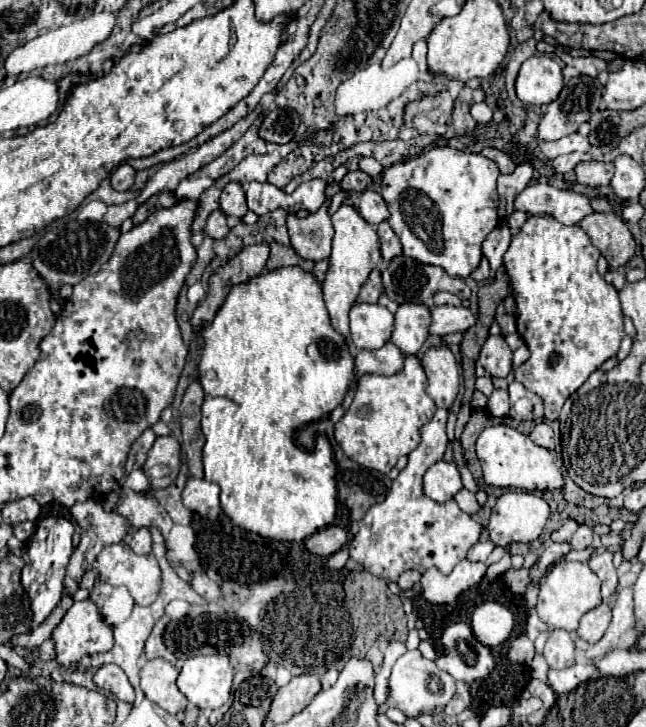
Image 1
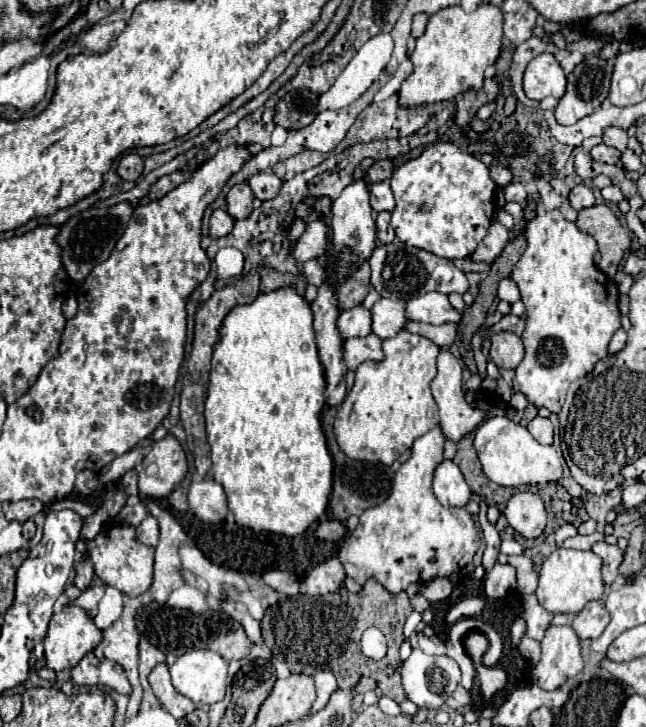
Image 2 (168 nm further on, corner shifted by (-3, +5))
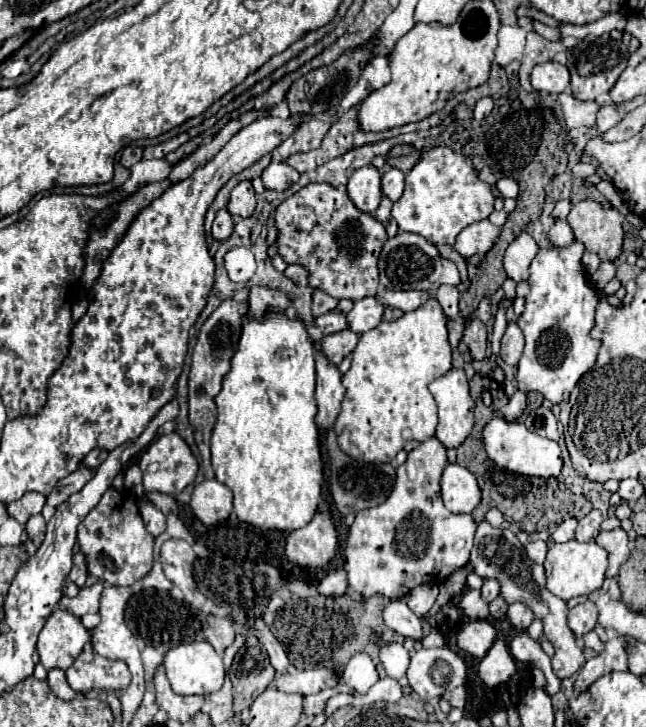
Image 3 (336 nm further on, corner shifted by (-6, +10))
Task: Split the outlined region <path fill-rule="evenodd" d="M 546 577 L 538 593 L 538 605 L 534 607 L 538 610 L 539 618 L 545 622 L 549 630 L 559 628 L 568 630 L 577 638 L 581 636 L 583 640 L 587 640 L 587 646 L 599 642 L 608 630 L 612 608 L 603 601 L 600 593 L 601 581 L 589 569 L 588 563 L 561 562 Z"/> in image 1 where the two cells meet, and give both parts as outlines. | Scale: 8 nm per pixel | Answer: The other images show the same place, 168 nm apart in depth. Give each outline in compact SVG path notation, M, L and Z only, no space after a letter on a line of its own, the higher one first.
M579 561L561 562L546 577L538 593L538 605L534 607L538 610L539 618L549 630L559 628L575 634L581 617L604 602L600 593L601 581L589 569L587 562Z
M604 601L581 617L575 636L577 638L581 636L583 640L587 640L587 646L596 644L605 635L611 619L612 608Z

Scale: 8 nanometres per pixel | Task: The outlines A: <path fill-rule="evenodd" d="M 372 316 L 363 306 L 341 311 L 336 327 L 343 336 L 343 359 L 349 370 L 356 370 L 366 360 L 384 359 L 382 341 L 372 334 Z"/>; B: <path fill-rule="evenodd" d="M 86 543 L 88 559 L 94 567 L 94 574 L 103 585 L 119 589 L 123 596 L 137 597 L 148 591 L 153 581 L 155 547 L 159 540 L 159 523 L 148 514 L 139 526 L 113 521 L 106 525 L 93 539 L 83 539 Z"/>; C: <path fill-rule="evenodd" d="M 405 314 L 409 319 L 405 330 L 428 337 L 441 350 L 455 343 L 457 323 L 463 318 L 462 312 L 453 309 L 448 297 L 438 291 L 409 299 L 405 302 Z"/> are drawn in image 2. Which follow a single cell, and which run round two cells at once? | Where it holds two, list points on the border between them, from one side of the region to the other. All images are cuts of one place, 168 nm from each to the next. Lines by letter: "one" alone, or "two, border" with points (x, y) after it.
A: two, border (371, 334), (357, 337), (343, 339)
B: two, border (137, 526), (135, 528), (135, 535), (142, 542), (154, 548)
C: two, border (409, 320), (432, 324), (440, 324), (442, 322), (454, 322), (456, 324)

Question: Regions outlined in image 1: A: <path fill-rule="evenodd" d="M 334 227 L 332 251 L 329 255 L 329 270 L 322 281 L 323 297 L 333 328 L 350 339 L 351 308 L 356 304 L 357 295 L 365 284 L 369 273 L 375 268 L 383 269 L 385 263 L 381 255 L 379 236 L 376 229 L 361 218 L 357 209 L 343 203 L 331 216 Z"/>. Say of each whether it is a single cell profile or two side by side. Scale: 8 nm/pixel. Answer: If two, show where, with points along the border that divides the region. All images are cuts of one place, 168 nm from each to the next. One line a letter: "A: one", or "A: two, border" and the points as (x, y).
A: one

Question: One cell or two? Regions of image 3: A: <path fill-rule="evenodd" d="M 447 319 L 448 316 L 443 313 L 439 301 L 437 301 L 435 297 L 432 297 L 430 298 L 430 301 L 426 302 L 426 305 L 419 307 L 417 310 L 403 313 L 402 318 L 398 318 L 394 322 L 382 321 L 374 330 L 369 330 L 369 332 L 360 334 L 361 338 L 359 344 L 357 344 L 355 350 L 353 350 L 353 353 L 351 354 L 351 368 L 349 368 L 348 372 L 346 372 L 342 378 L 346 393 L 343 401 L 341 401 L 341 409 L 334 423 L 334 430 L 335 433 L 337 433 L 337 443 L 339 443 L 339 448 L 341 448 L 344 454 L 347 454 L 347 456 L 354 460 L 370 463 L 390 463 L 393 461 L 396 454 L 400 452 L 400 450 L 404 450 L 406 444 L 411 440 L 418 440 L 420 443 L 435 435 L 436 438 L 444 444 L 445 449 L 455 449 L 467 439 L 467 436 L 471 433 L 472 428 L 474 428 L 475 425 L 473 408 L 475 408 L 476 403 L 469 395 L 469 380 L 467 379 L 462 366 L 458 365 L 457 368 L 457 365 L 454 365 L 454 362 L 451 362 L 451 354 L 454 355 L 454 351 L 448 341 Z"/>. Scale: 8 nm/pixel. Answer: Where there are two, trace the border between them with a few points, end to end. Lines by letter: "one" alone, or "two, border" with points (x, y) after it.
A: two, border (453, 364), (443, 375), (433, 379), (427, 386), (437, 406), (435, 434)

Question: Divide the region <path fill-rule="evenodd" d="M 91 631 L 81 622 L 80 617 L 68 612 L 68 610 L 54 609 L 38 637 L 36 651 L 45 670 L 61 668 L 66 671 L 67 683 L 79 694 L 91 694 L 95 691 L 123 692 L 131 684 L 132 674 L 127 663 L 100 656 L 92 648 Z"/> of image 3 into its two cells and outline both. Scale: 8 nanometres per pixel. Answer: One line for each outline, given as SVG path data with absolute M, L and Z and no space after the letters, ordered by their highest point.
M54 609L45 626L41 629L38 637L36 651L45 670L50 671L53 668L61 668L67 671L73 665L75 658L81 654L83 648L91 641L91 631L89 631L81 622L80 617L68 612L68 610Z
M87 643L75 662L66 671L67 683L79 694L91 694L95 691L123 692L131 684L132 674L127 663L100 656Z

